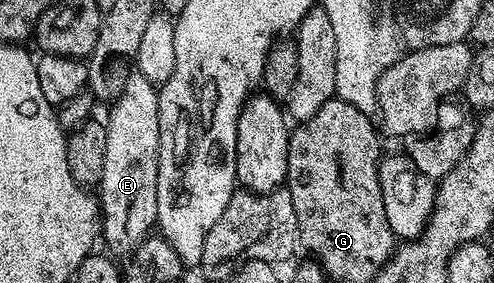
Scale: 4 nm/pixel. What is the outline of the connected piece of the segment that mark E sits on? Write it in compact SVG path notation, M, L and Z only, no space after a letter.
M134 73L126 81L126 89L115 103L106 118L106 162L102 168L102 177L98 184L98 202L102 220L102 239L108 242L107 250L113 256L128 257L137 246L150 235L156 227L158 217L158 153L160 152L160 126L158 125L157 88L146 77Z

